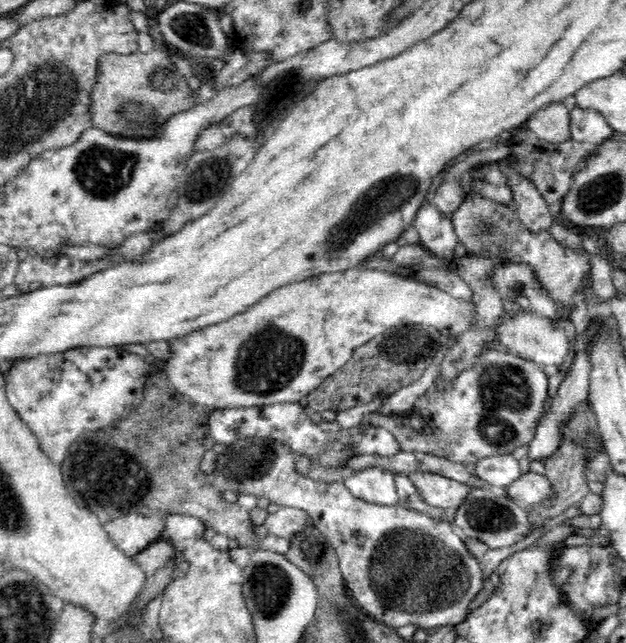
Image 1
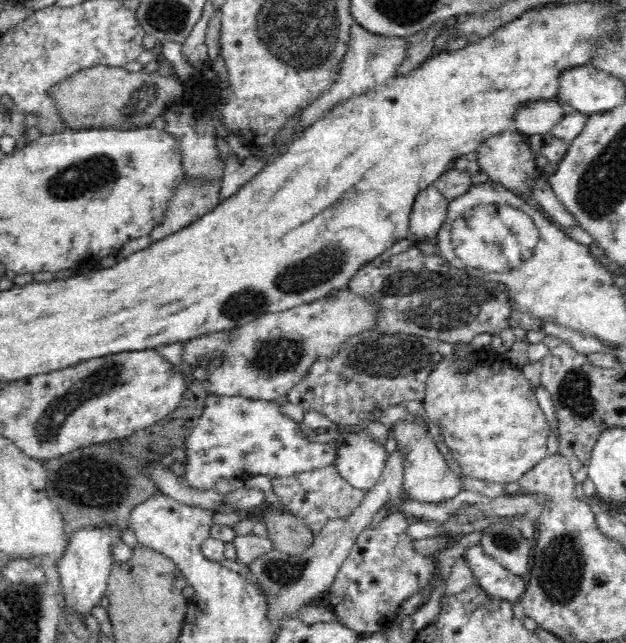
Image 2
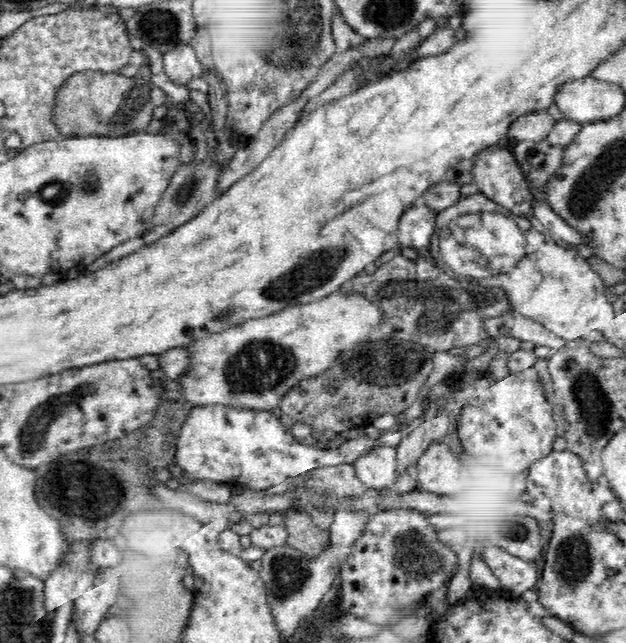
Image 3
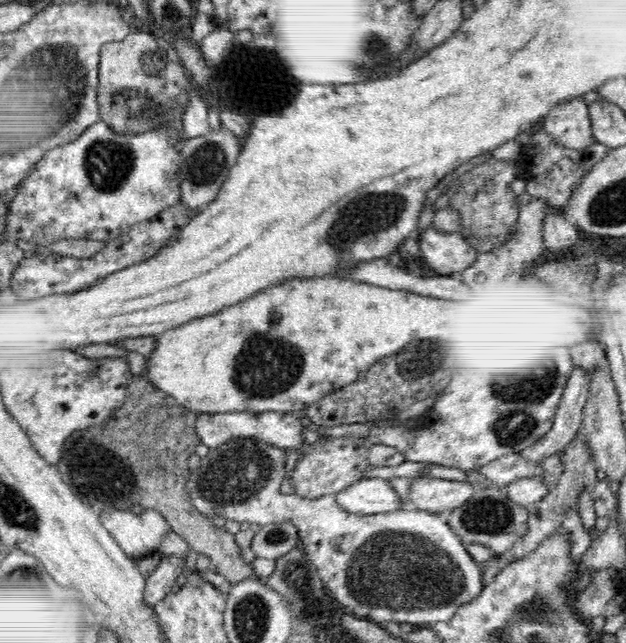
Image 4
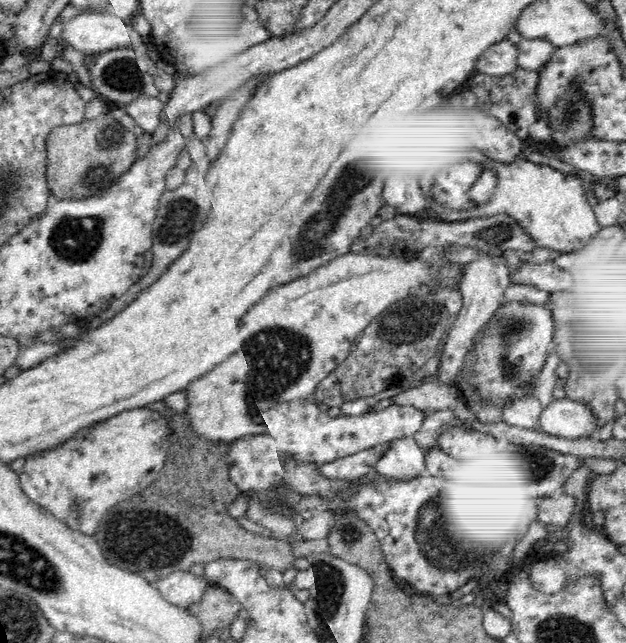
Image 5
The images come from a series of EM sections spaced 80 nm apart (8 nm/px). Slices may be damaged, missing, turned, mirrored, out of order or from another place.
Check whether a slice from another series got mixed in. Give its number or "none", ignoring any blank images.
none

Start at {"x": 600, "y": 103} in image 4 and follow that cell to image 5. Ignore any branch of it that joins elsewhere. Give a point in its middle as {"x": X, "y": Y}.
{"x": 534, "y": 53}

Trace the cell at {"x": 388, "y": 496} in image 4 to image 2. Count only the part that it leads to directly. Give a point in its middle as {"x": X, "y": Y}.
{"x": 360, "y": 461}

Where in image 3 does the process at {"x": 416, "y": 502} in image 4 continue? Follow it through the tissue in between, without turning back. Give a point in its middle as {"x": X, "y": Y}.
{"x": 440, "y": 473}

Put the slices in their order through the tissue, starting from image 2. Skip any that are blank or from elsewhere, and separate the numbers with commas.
2, 3, 5, 1, 4

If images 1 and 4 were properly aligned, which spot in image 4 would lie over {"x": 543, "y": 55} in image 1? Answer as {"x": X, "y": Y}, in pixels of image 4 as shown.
{"x": 557, "y": 55}

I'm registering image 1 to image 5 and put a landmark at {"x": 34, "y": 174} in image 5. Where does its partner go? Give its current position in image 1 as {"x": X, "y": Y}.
{"x": 74, "y": 91}

